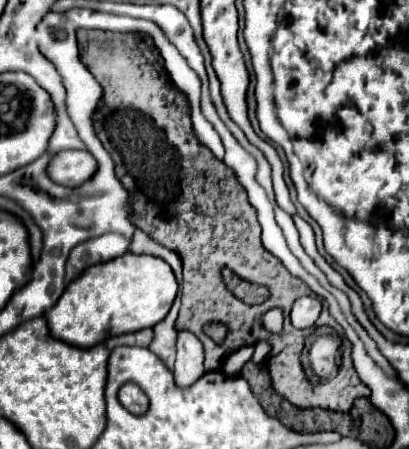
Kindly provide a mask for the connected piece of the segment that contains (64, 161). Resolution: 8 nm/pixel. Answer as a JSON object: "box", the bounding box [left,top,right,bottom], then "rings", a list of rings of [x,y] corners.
{"box":[48,150,98,188],"rings":[[[62,150],[48,166],[48,174],[54,182],[76,188],[90,180],[98,170],[96,158],[88,150]]]}

